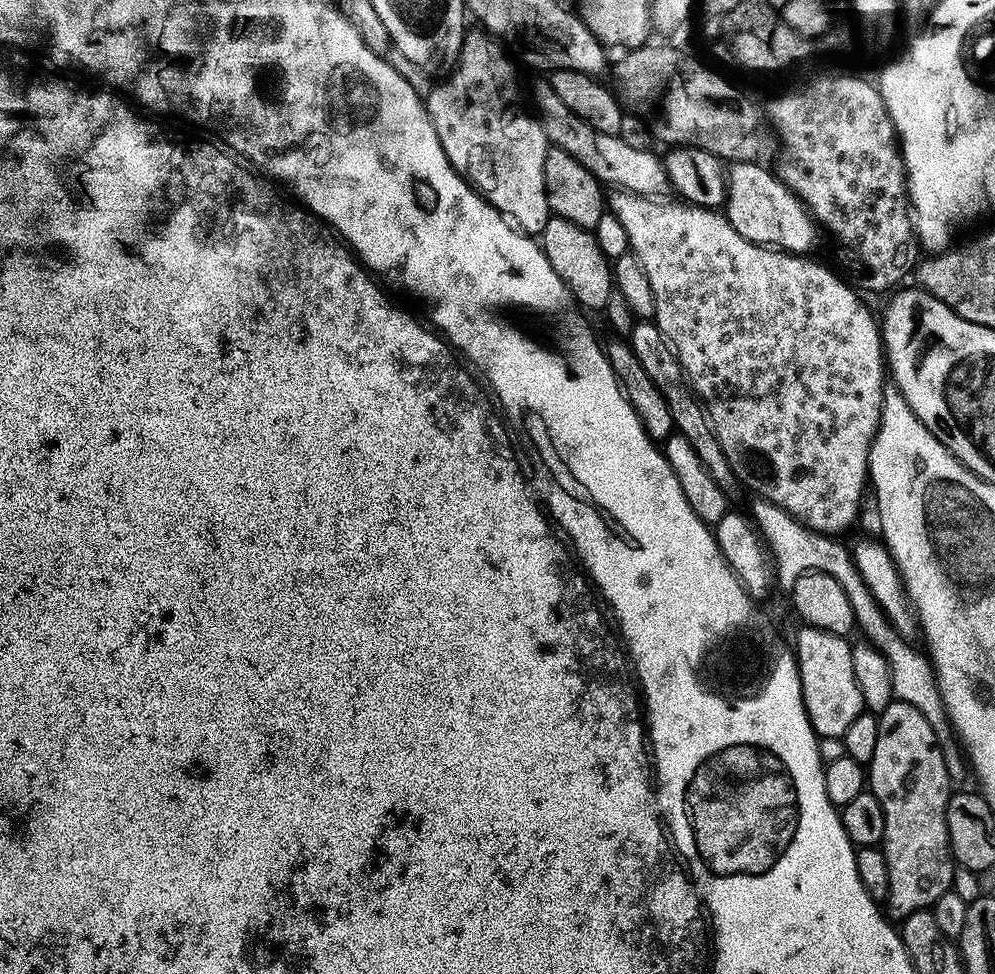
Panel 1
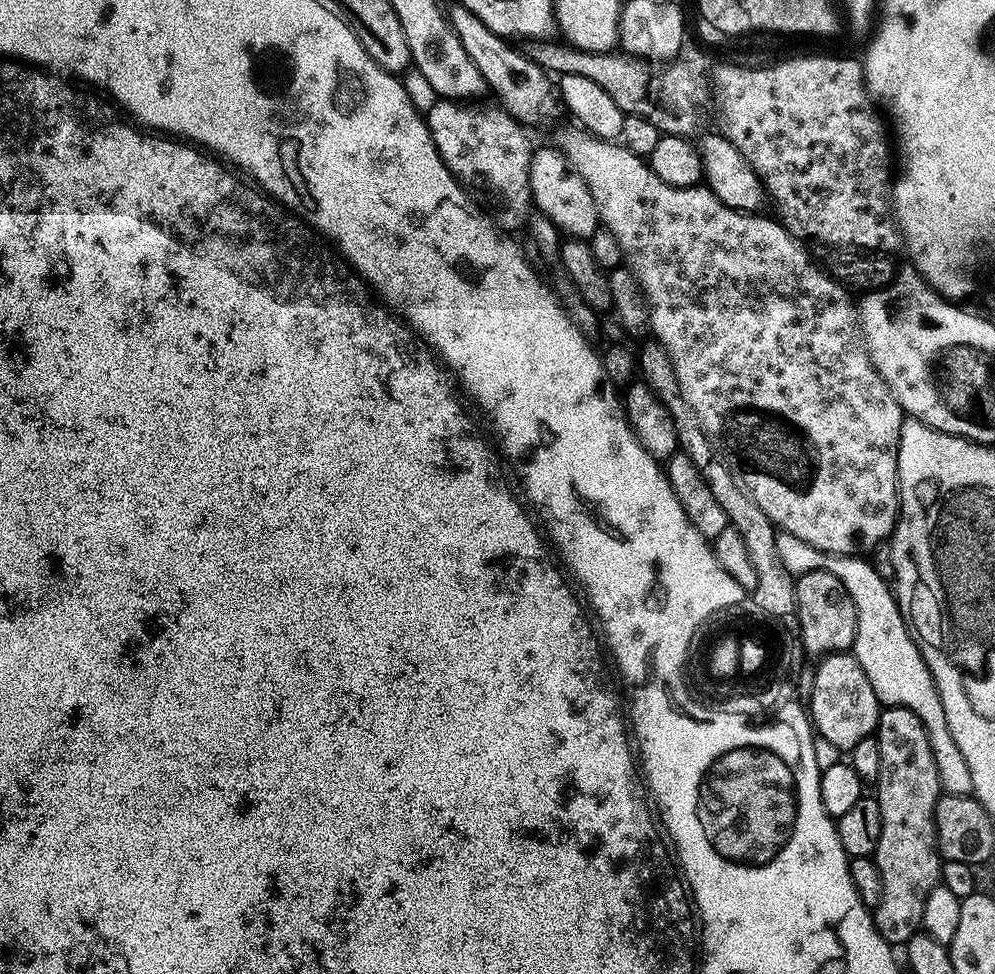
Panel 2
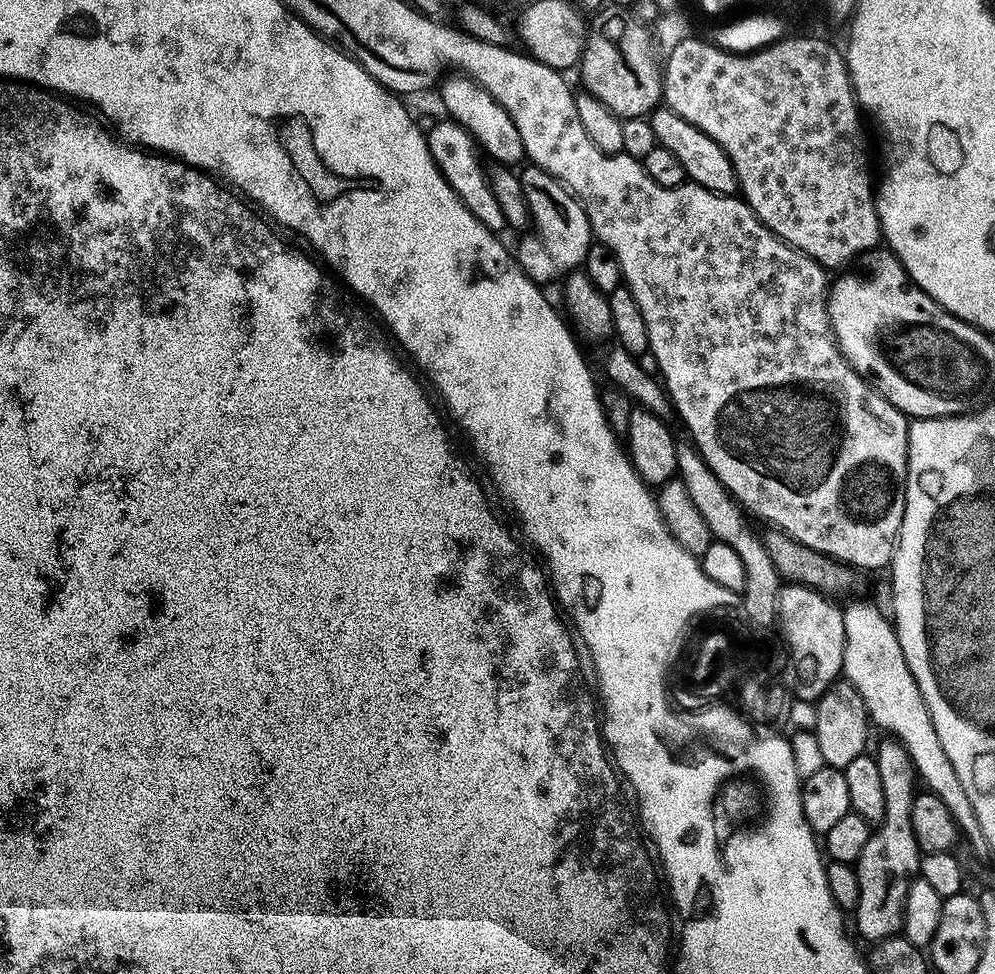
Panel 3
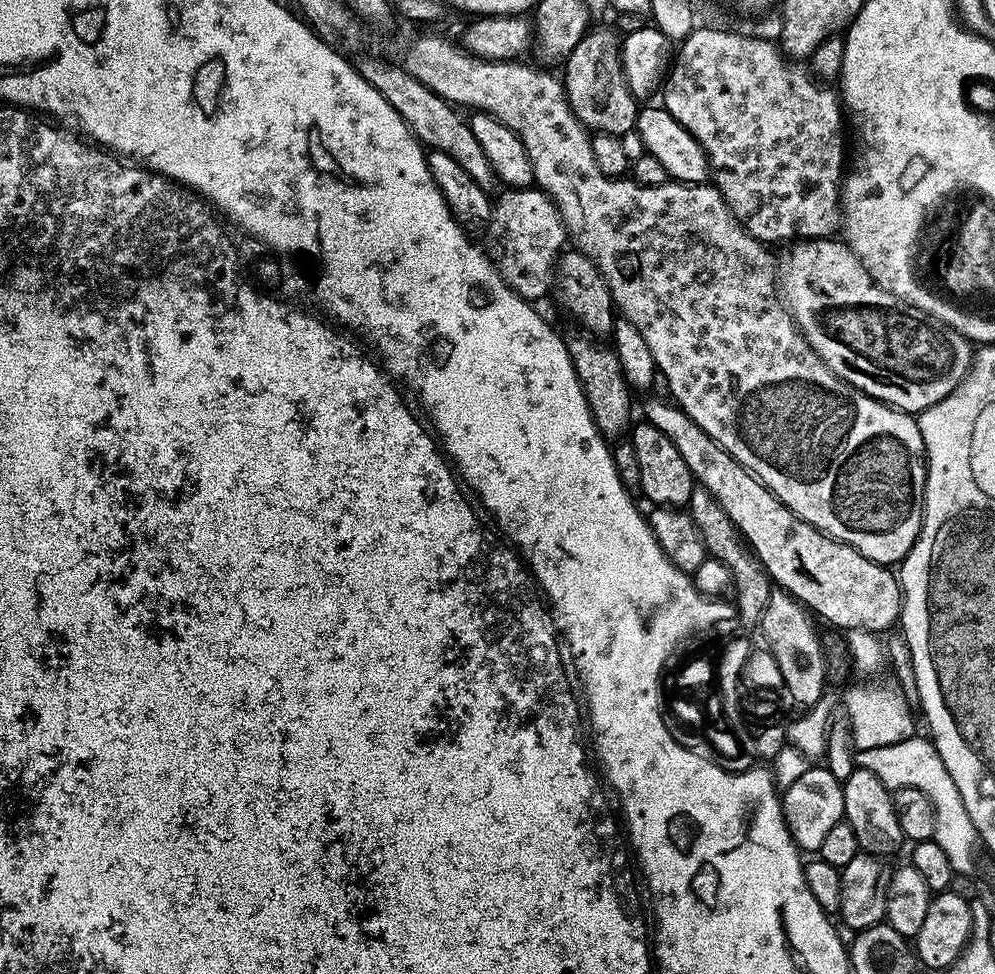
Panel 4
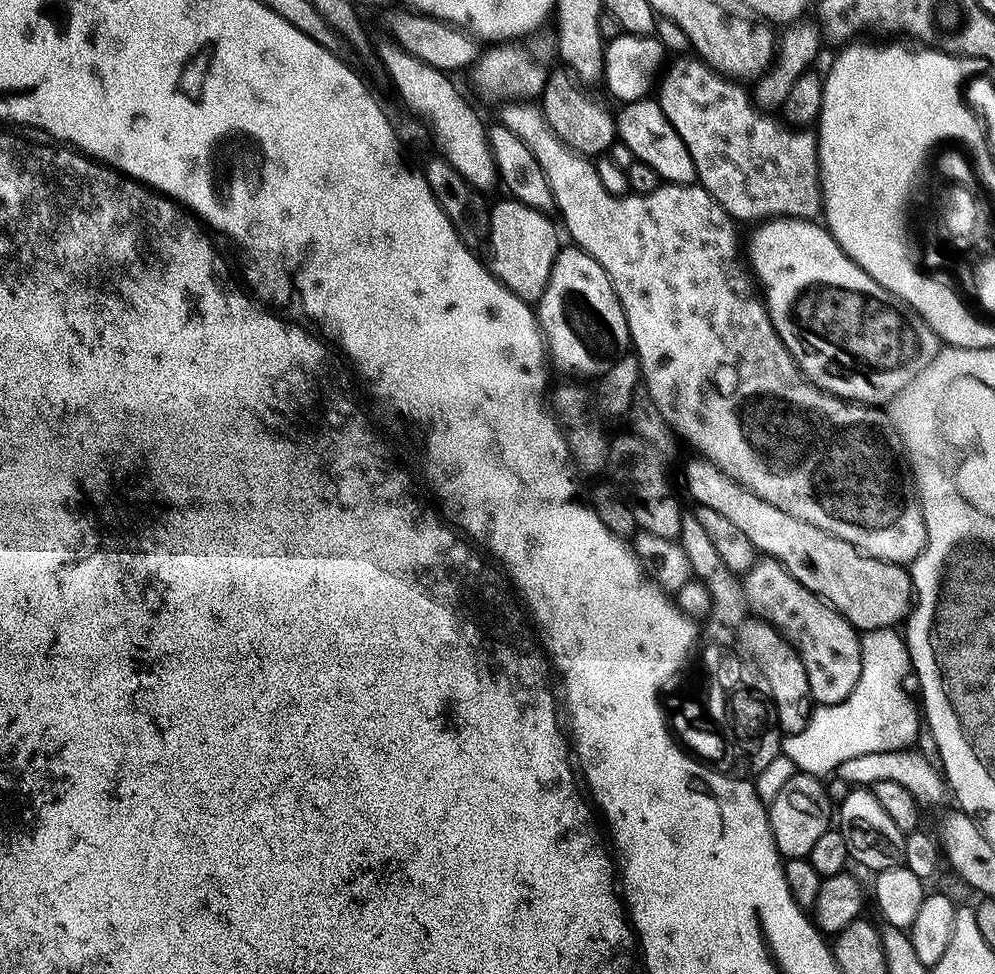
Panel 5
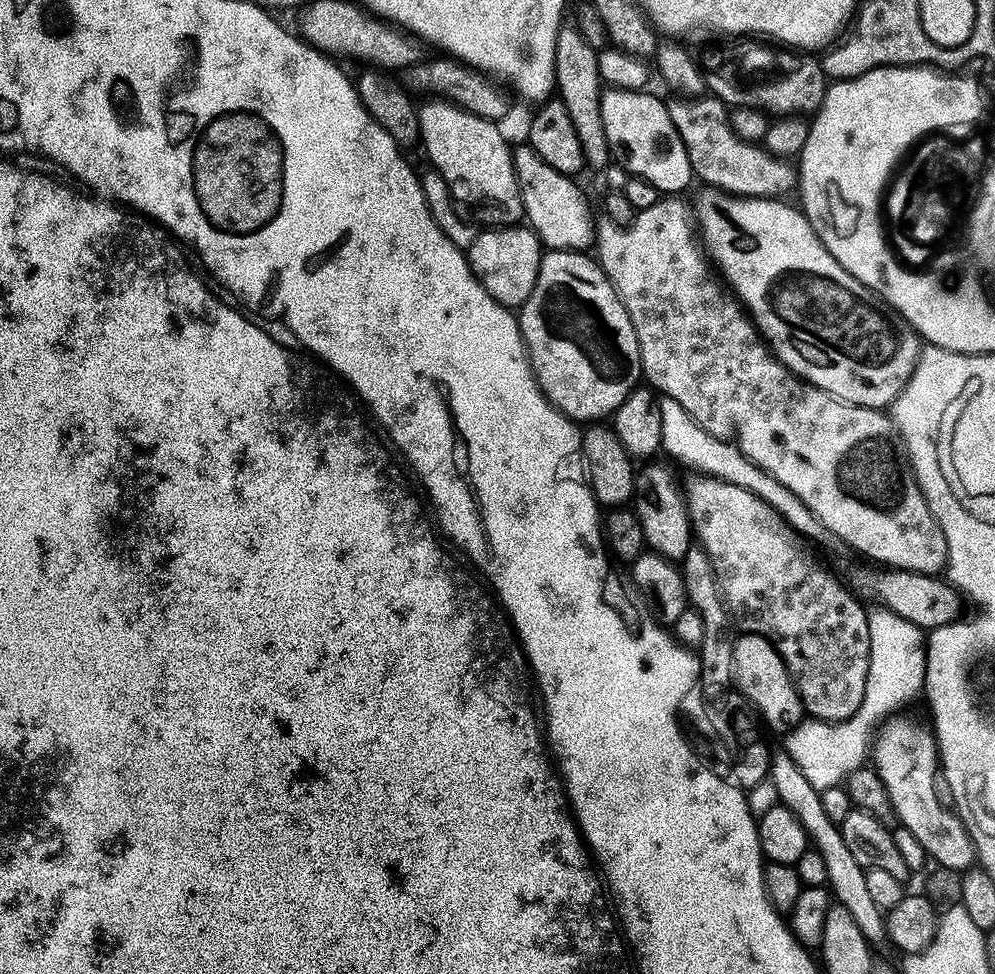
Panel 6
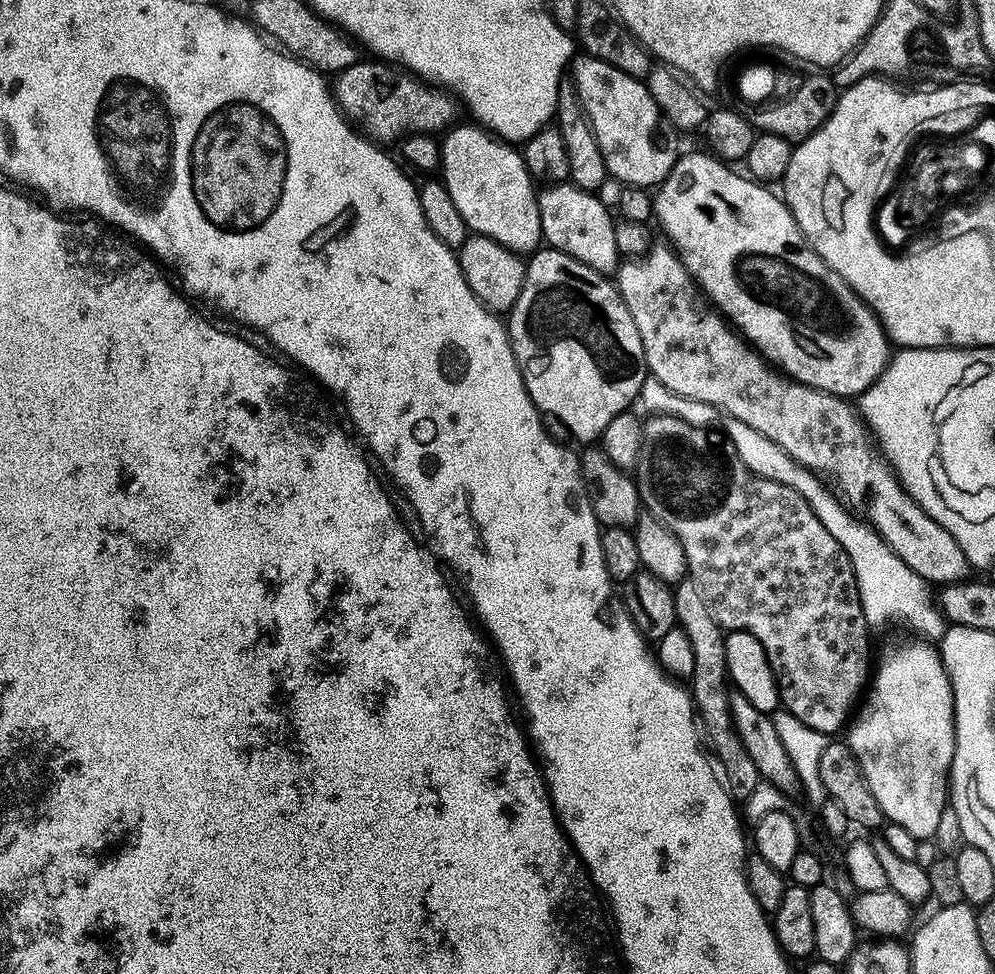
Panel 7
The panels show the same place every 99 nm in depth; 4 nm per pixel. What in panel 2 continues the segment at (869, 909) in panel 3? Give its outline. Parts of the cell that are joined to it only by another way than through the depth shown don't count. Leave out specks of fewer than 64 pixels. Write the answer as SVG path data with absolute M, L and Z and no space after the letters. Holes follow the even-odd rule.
M885 707L876 723L874 735L878 742L878 774L874 781L874 795L882 810L882 834L874 853L876 872L880 875L880 901L876 908L874 904L874 923L878 934L888 945L904 946L921 927L925 898L932 888L941 883L942 857L936 846L936 825L932 821L932 814L942 789L928 735L910 710Z

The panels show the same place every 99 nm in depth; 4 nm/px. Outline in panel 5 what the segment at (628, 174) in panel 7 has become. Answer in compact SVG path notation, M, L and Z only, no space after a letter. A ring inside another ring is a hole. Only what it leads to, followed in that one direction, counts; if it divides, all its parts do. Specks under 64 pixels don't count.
M645 98L625 103L615 113L616 135L619 143L625 144L632 151L632 160L646 162L646 166L654 166L658 170L661 181L669 184L690 184L696 180L694 162L690 158L690 150L686 150L686 142L678 138L678 130L670 126L666 114L662 114L659 103L655 99Z

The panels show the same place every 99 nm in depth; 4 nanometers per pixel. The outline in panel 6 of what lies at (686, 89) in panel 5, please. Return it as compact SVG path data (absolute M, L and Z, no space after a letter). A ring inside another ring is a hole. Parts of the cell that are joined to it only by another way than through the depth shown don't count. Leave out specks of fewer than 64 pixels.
M701 94L695 98L674 98L667 101L668 113L674 122L674 130L682 138L682 146L686 146L686 154L690 158L692 175L701 185L717 188L729 196L746 196L749 198L784 198L787 192L795 193L798 188L798 172L789 161L783 160L766 151L759 143L743 140L734 134L728 121L729 105L711 94Z

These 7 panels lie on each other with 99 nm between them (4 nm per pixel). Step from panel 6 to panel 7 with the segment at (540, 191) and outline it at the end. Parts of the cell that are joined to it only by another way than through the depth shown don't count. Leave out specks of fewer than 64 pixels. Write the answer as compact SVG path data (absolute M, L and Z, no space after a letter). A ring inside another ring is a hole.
M571 182L545 187L538 196L542 234L547 247L570 254L578 262L590 266L590 270L612 274L622 263L616 241L617 221L612 220L600 198L597 193L582 190Z

